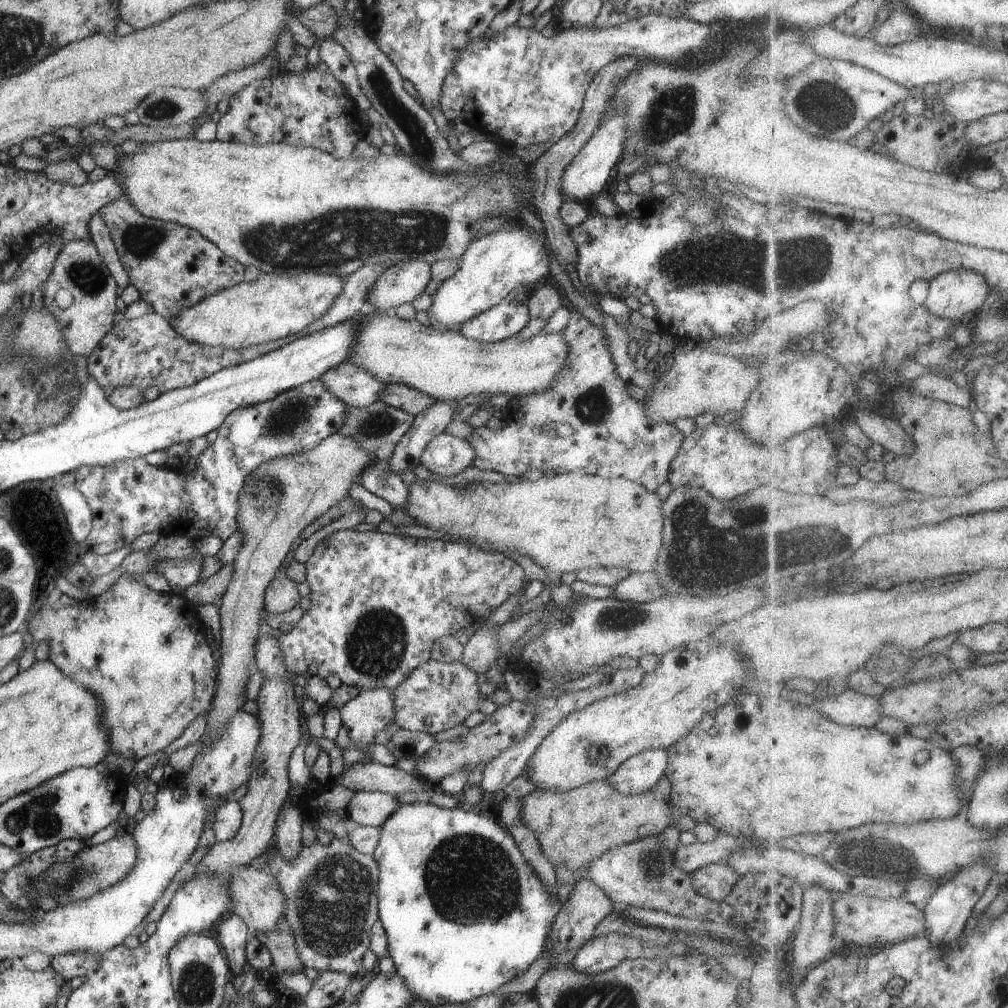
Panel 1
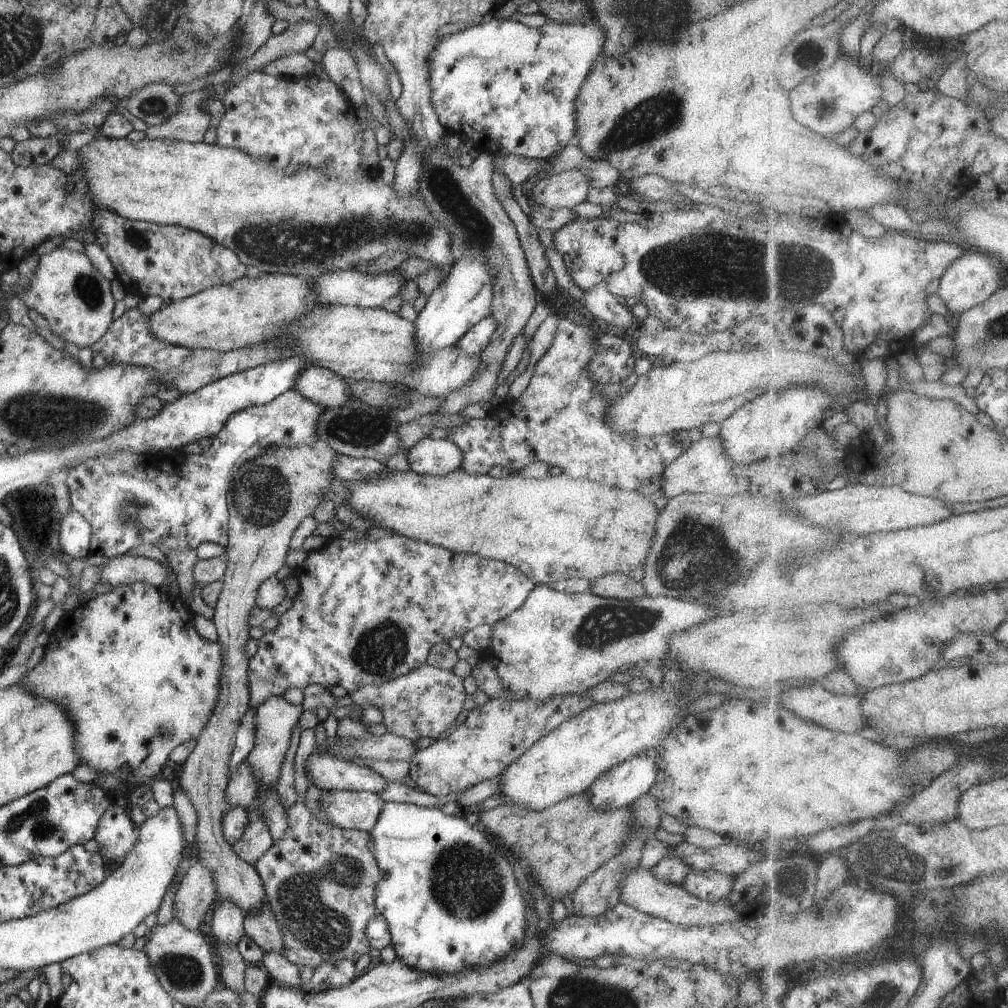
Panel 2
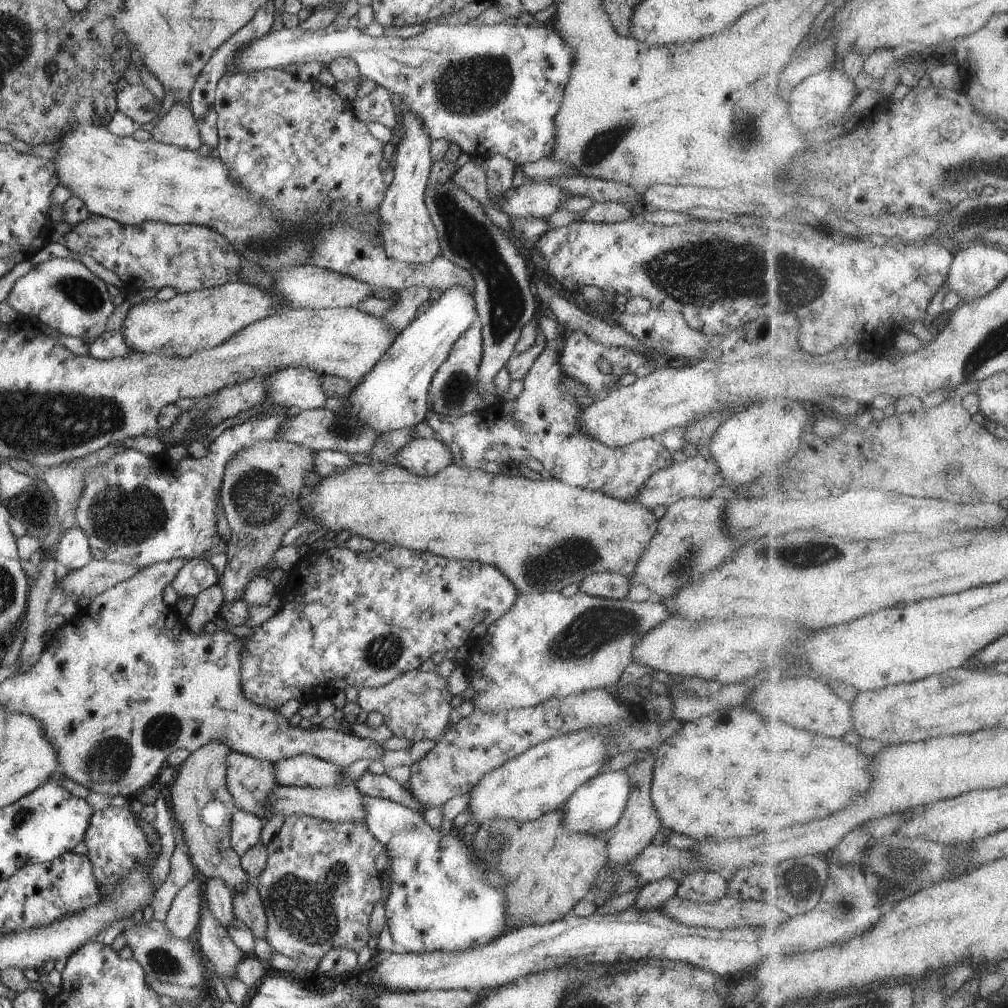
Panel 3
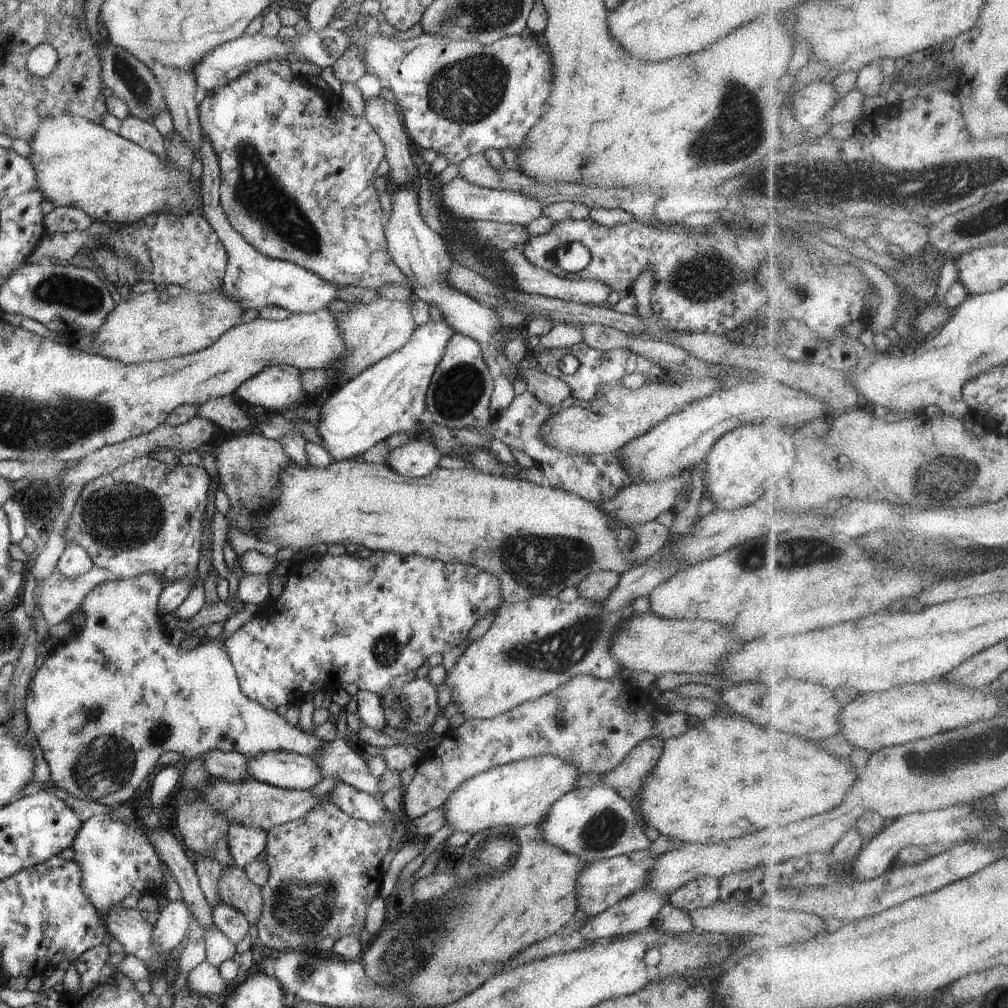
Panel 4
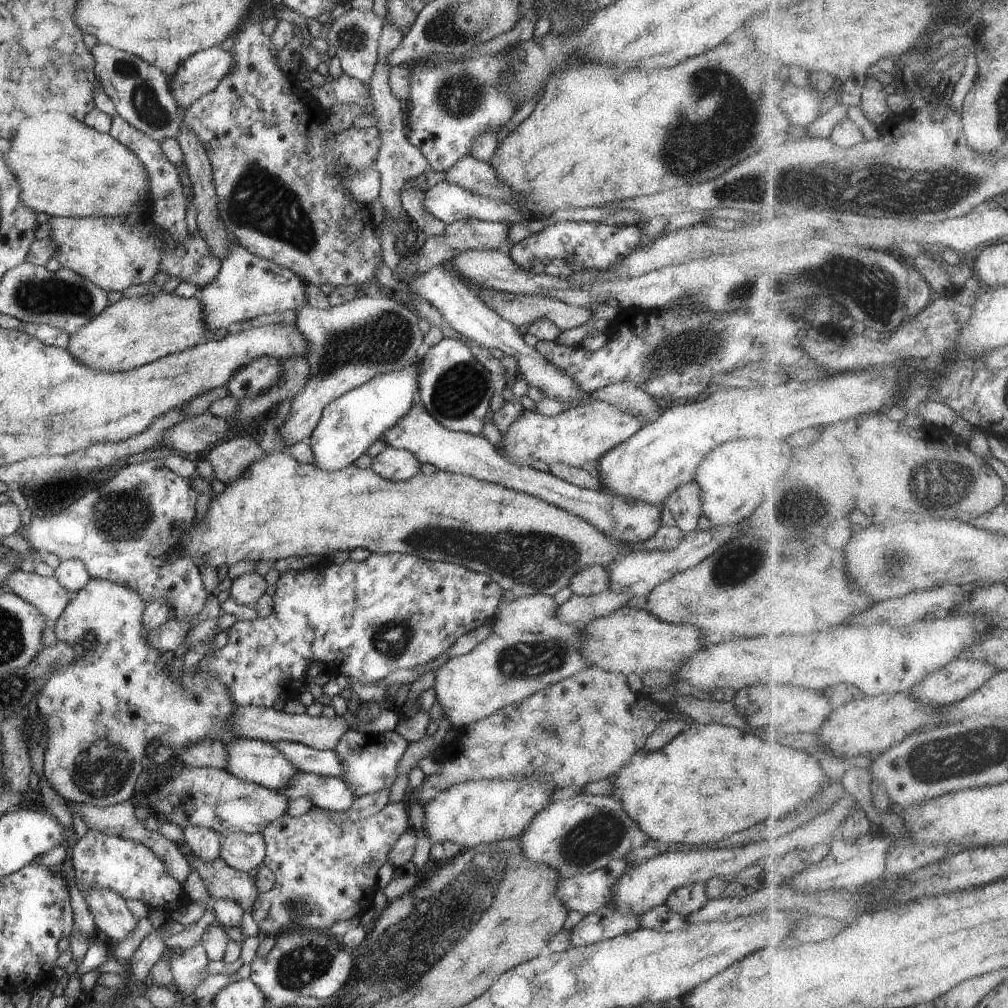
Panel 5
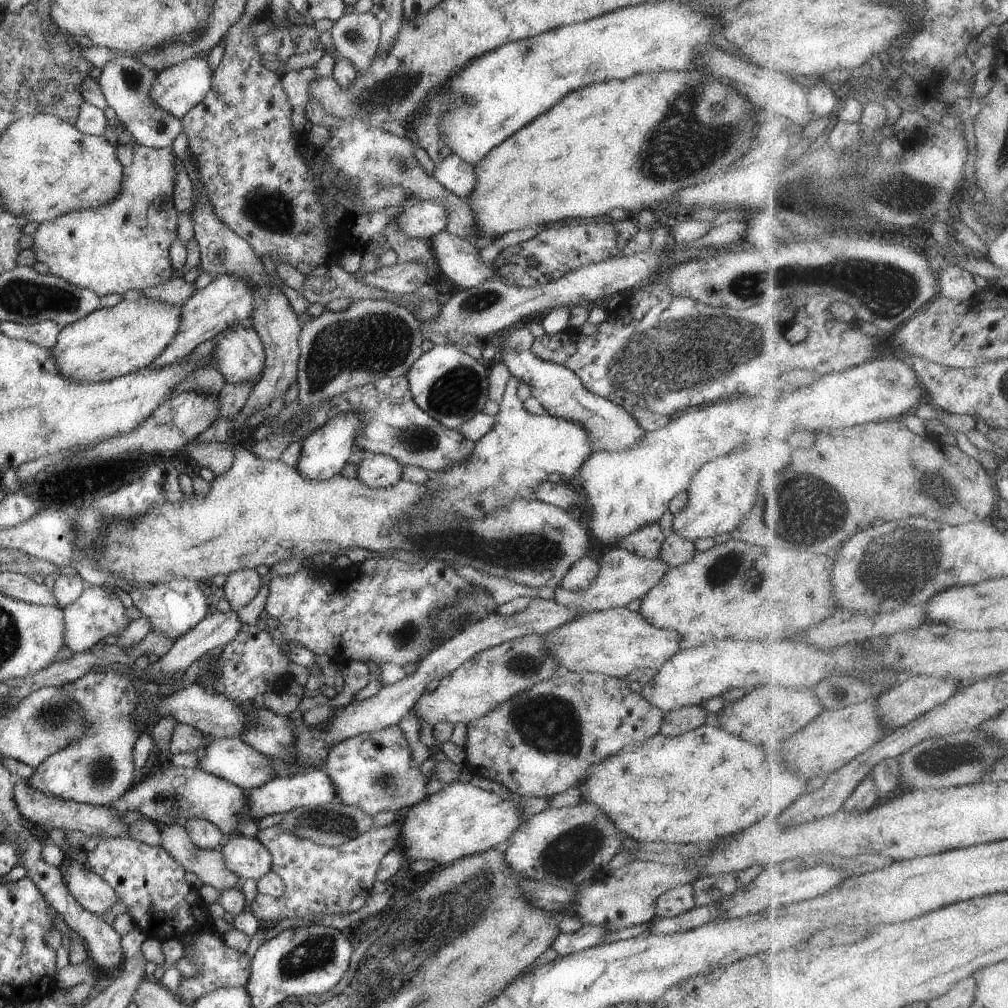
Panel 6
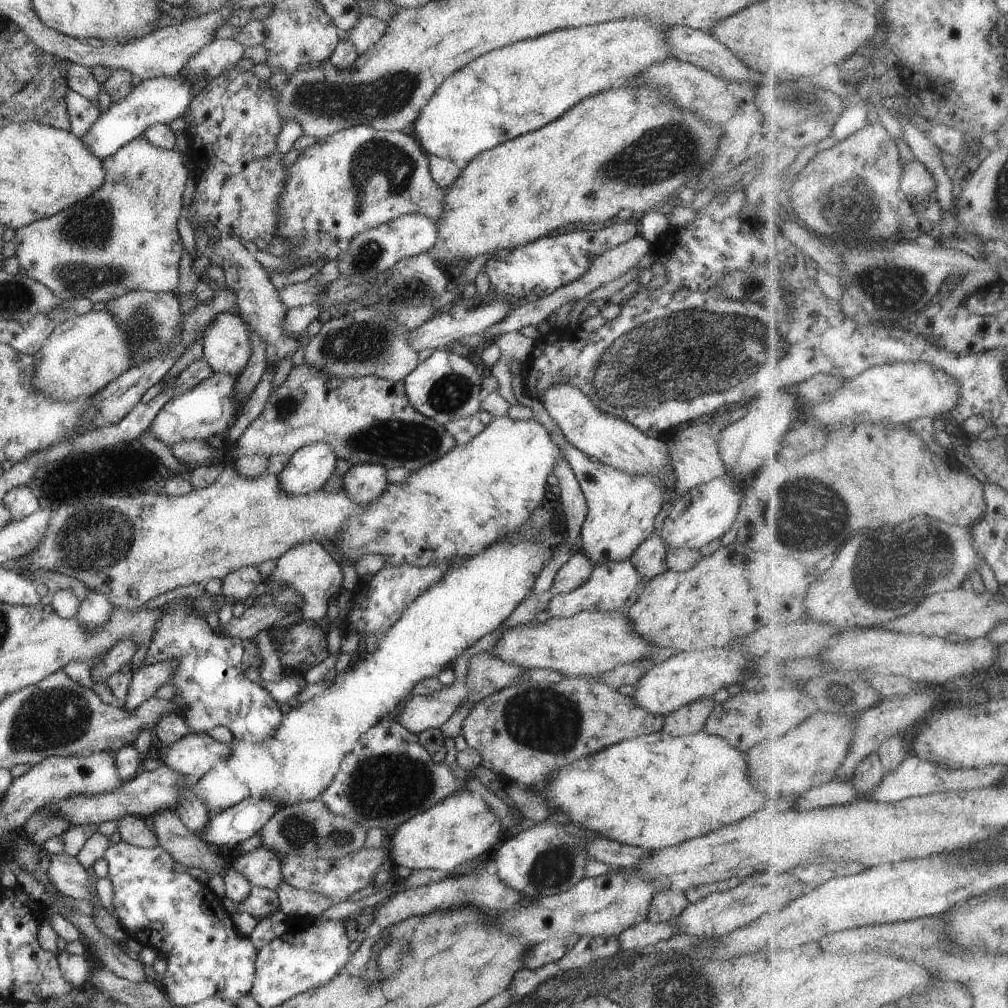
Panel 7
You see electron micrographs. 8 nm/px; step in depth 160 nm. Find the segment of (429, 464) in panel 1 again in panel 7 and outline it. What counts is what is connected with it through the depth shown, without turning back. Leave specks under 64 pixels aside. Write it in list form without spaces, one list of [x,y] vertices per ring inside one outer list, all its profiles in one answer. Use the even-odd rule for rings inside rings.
[[[360,463],[352,465],[342,477],[343,489],[358,504],[367,505],[376,500],[388,482],[387,468],[376,463]]]

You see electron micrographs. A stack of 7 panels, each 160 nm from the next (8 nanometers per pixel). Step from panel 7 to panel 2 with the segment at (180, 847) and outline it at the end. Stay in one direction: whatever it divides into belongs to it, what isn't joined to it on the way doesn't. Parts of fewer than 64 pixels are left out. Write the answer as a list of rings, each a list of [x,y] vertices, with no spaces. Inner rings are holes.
[[[262,901],[257,911],[246,912],[244,930],[245,934],[264,952],[272,951],[283,954],[282,931],[266,901]]]

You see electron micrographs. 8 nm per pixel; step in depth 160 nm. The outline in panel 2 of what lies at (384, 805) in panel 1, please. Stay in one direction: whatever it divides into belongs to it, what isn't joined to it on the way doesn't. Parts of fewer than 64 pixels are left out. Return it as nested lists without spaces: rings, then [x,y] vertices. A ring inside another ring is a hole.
[[[322,791],[319,808],[329,822],[343,829],[369,832],[385,802],[378,793],[368,791]]]

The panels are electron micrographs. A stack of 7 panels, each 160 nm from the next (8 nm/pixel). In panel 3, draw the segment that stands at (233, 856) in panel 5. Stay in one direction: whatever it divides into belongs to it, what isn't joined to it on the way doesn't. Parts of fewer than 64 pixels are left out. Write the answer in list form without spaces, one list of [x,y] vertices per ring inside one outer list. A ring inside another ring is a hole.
[[[238,809],[231,818],[229,841],[234,852],[242,856],[247,850],[260,843],[260,833],[265,823],[258,815]]]

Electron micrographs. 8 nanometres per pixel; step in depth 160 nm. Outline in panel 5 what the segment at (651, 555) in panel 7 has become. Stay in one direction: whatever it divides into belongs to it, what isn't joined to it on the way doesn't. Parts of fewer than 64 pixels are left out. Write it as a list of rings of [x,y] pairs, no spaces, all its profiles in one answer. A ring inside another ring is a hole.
[[[413,404],[412,408],[396,421],[384,434],[383,440],[388,447],[404,449],[411,452],[421,464],[432,465],[438,471],[448,471],[452,474],[488,481],[516,492],[539,498],[548,504],[553,504],[570,514],[588,521],[617,543],[637,545],[647,541],[661,527],[662,505],[654,506],[645,501],[627,501],[619,496],[610,495],[606,491],[580,488],[564,482],[552,473],[545,473],[532,467],[521,467],[506,460],[500,450],[481,434],[473,435],[460,431],[451,431],[442,426],[426,409]]]

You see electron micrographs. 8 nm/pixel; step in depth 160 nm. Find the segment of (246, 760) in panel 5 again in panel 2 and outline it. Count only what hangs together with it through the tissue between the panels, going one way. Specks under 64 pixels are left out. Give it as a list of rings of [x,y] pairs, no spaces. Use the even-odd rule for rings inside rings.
[[[314,750],[305,761],[305,771],[309,782],[322,791],[356,790],[379,794],[388,784],[383,776],[380,776],[376,771],[372,771],[368,767],[361,767],[353,761],[333,757],[326,752],[320,754],[317,750]]]

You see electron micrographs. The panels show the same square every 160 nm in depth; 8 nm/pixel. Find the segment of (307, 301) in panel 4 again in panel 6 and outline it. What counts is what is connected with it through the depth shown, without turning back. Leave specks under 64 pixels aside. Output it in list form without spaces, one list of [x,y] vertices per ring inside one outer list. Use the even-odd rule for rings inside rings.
[[[232,275],[216,276],[208,286],[198,289],[181,306],[181,323],[172,342],[146,367],[149,369],[162,368],[182,360],[190,355],[194,348],[206,340],[214,339],[217,334],[234,323],[247,323],[252,314],[255,300],[255,289],[242,279]]]

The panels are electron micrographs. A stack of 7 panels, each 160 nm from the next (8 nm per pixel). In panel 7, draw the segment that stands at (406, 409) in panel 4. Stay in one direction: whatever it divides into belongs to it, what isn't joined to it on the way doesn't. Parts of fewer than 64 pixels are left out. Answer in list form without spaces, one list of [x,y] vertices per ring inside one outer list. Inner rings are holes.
[[[312,443],[299,448],[288,459],[284,470],[277,474],[281,490],[288,495],[305,495],[322,489],[328,478],[335,474],[337,460],[331,447],[324,443]]]

